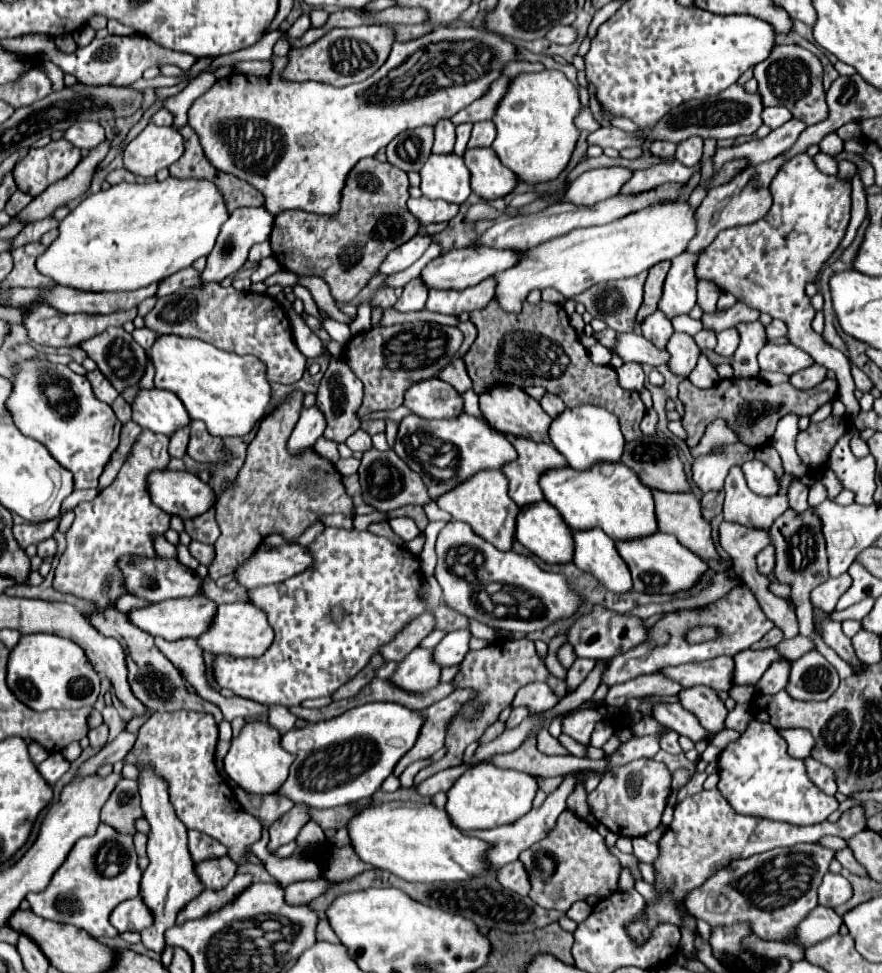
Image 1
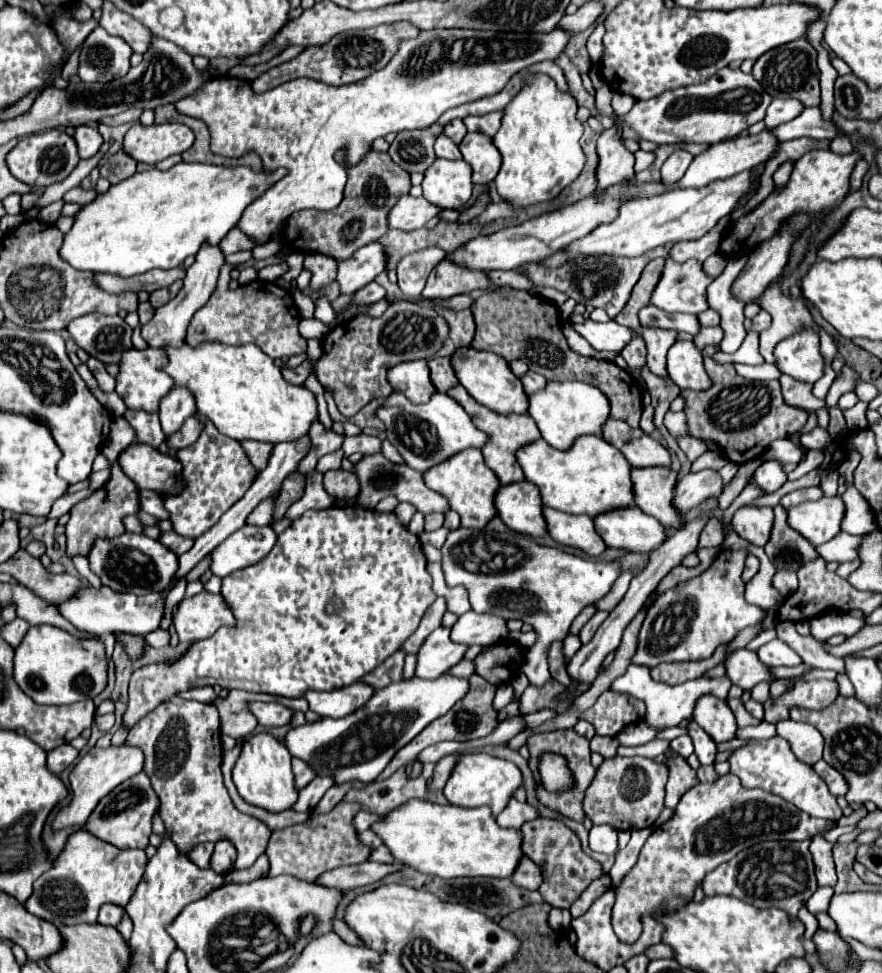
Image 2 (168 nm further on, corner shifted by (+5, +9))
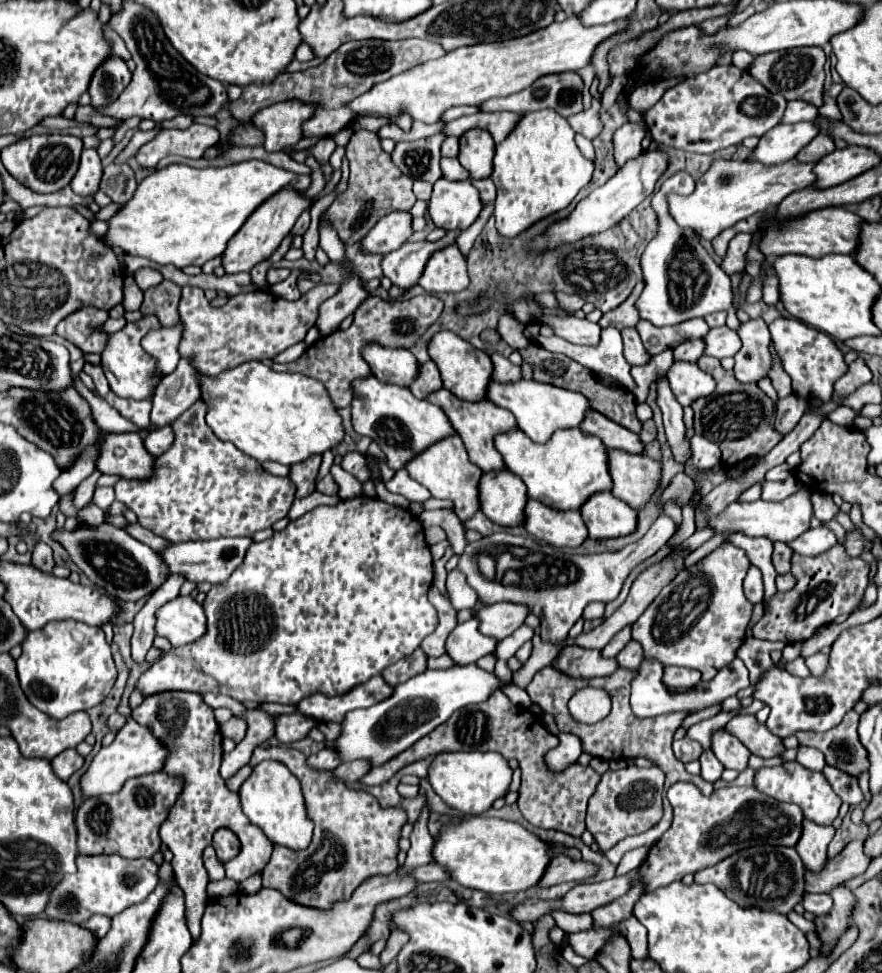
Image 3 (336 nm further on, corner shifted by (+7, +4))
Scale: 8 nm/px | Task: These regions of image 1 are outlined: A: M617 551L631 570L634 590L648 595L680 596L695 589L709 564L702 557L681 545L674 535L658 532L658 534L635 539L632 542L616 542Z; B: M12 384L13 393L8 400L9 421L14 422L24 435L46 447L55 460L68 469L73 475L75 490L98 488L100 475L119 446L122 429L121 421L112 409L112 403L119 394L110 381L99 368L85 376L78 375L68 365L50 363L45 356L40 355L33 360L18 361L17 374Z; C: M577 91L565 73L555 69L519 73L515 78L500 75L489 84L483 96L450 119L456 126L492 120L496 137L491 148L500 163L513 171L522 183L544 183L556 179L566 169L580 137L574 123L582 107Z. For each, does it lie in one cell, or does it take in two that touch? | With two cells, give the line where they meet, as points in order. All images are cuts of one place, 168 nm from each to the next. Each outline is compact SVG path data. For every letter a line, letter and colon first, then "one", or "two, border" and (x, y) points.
A: one
B: two, border (83, 376), (88, 381), (93, 395), (111, 405)
C: two, border (512, 78), (506, 86), (506, 91), (493, 109), (492, 119)

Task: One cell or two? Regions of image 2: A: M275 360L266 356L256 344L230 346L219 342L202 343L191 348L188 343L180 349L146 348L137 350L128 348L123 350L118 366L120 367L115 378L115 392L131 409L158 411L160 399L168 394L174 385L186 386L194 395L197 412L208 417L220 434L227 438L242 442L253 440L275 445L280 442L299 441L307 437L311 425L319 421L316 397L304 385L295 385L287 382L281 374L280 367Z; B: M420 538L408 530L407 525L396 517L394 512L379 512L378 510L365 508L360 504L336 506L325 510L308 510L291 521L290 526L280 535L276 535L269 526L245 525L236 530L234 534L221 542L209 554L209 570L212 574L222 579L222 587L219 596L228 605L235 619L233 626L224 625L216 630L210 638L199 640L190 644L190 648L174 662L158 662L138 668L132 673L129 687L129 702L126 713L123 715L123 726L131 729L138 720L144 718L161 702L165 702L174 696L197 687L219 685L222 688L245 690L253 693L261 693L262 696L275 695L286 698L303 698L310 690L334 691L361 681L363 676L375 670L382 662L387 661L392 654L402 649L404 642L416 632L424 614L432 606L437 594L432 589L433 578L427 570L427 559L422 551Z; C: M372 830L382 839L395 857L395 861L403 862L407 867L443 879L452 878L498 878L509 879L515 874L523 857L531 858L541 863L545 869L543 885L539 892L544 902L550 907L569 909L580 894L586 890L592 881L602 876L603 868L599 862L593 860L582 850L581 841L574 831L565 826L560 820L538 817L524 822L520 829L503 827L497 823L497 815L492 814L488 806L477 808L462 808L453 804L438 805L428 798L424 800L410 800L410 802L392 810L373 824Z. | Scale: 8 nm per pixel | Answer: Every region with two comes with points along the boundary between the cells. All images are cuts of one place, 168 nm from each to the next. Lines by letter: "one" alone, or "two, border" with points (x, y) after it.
A: two, border (165, 349), (167, 363), (163, 368), (171, 376), (175, 384)
B: two, border (277, 535), (273, 546), (267, 554), (250, 565), (245, 565), (232, 571), (223, 579)
C: two, border (520, 829), (522, 851), (525, 856)

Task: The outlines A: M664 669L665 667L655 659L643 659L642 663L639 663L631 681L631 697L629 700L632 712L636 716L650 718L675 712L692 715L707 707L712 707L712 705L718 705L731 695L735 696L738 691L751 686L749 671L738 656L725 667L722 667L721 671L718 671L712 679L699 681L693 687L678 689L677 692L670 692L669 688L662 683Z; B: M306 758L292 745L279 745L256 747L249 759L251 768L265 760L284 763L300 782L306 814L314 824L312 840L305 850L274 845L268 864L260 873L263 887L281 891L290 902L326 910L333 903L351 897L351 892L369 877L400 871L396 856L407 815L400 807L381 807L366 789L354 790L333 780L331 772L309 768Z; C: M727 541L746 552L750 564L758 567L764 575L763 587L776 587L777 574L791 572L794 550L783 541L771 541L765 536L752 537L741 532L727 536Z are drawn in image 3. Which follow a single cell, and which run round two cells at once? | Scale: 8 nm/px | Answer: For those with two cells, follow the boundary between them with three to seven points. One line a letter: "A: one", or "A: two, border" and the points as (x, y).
A: one
B: one
C: two, border (773, 541), (770, 562), (776, 574)

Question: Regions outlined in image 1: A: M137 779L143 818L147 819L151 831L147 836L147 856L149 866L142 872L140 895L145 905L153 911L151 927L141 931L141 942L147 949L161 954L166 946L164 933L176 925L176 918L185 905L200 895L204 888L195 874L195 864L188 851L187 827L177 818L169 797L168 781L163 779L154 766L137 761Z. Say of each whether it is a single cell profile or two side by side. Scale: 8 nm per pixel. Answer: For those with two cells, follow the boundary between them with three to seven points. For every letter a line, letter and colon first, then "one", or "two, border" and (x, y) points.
A: one

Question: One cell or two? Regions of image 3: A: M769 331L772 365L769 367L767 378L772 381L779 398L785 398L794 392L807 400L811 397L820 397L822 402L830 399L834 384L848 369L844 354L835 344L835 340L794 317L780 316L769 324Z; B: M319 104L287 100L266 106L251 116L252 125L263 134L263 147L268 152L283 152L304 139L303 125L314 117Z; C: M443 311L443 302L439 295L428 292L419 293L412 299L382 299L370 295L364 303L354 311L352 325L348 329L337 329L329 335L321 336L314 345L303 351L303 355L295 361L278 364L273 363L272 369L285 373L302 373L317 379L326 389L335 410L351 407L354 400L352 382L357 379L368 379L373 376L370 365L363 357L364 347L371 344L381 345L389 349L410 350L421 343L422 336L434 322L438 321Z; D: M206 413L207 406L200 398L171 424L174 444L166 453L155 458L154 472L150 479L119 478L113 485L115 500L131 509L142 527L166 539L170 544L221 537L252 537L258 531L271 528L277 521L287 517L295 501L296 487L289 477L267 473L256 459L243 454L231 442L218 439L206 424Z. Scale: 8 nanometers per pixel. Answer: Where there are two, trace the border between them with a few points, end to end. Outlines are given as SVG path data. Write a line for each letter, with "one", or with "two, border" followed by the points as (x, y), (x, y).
A: two, border (772, 341), (781, 365), (790, 378), (790, 385), (793, 391)
B: one
C: one
D: one

